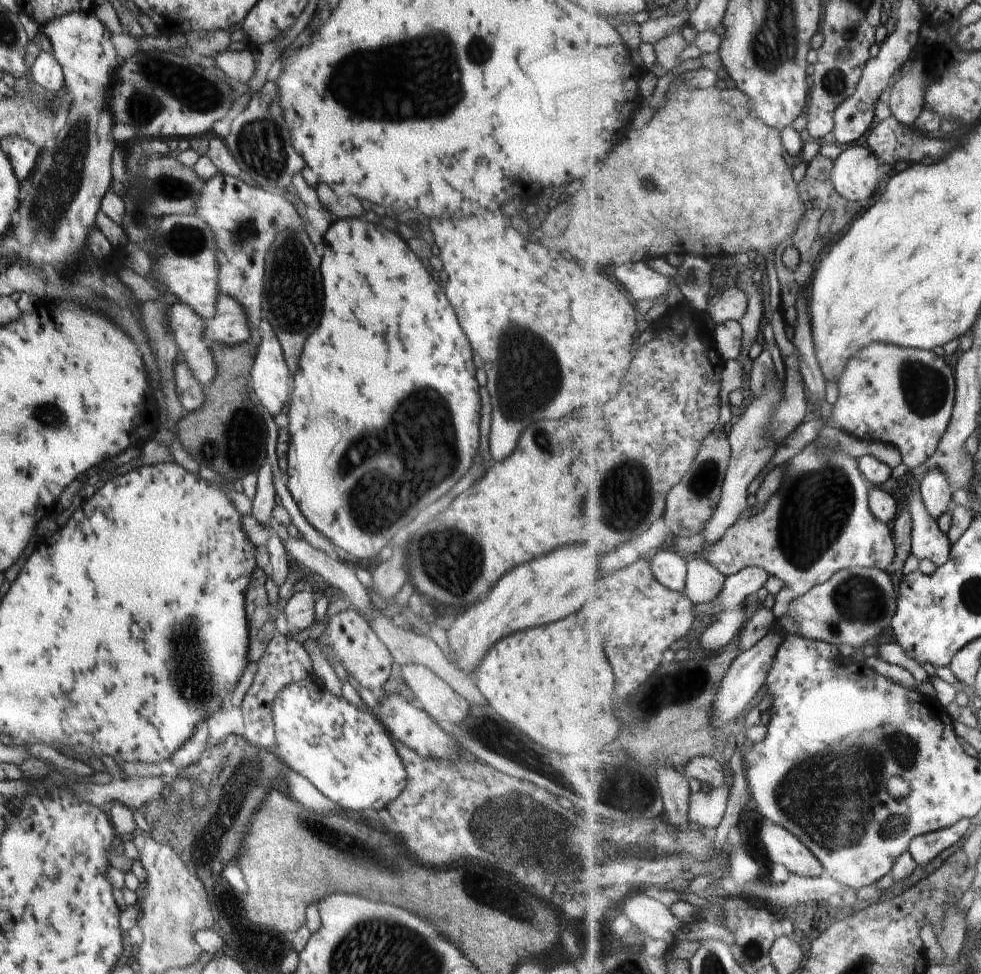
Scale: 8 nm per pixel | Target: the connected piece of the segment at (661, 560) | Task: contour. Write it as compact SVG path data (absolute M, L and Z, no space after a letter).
M664 548L651 555L655 576L670 591L685 593L689 576L688 560Z

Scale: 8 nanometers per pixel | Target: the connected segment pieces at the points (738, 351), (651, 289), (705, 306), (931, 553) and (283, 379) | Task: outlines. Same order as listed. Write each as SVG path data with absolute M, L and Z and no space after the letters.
M728 320L728 322L716 324L712 336L716 342L716 350L725 362L740 358L745 344L745 330L740 322Z
M632 262L632 265L618 266L610 270L636 303L640 300L656 302L662 296L667 297L672 286L670 278L652 270L647 262Z
M688 255L678 268L676 283L689 305L698 312L707 312L711 304L708 300L715 267L708 257Z
M915 485L915 492L910 495L908 506L914 520L913 555L921 560L929 559L938 567L945 566L952 560L954 544L948 534L942 532L938 520L928 511L921 485Z
M265 319L260 322L259 332L261 342L254 349L250 384L259 404L268 415L276 417L291 398L292 374L285 364L280 342Z

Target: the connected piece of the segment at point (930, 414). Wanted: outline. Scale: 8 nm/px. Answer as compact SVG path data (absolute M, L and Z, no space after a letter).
M874 342L864 346L840 378L839 401L830 420L812 420L798 426L794 434L780 446L778 454L765 469L767 476L777 466L788 464L822 434L823 426L836 426L862 440L892 444L903 453L909 471L922 468L940 448L954 418L957 402L955 364L940 358L936 352Z

